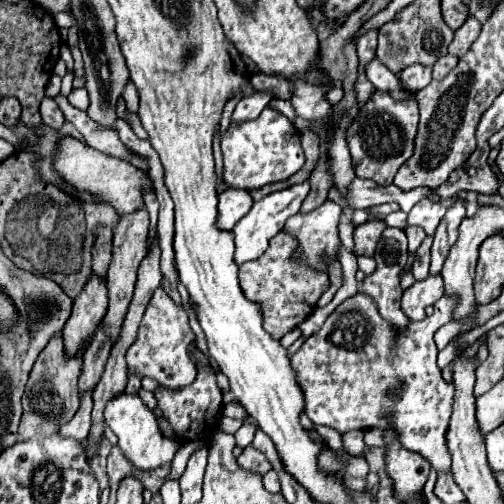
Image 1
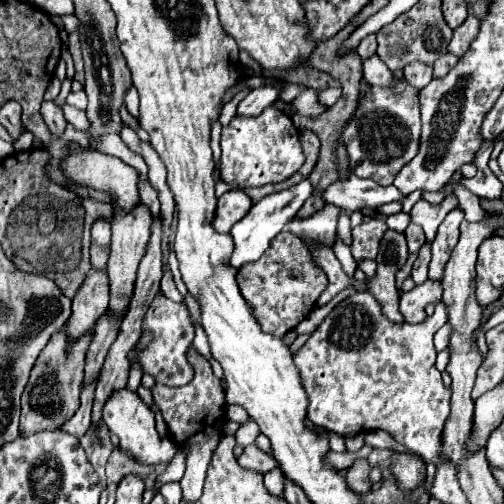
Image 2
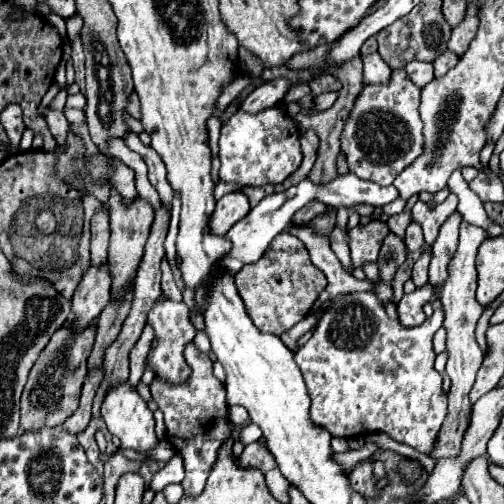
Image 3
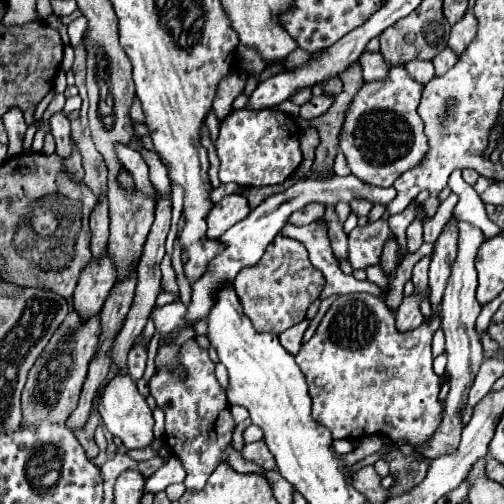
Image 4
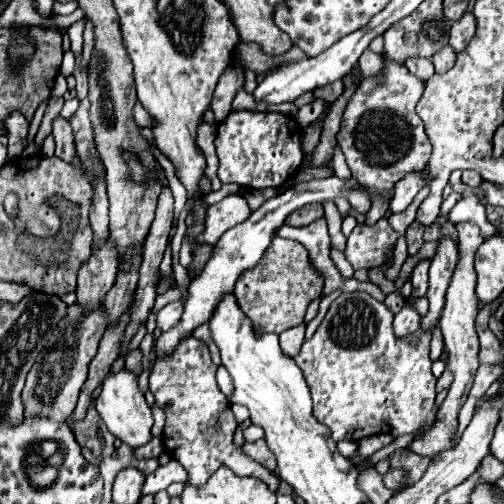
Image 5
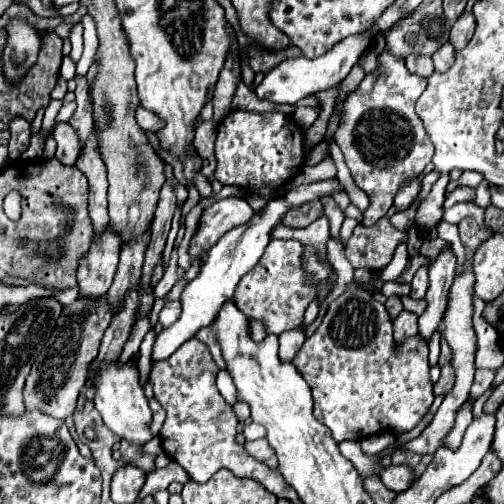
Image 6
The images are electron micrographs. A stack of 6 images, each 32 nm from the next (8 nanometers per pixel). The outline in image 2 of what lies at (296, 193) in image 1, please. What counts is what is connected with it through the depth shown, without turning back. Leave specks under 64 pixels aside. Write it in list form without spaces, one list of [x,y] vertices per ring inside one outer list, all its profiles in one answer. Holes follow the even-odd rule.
[[[302,180],[300,184],[296,184],[296,186],[288,188],[288,190],[274,192],[274,194],[262,198],[260,202],[256,202],[256,204],[250,208],[250,212],[244,216],[244,220],[236,222],[234,228],[230,230],[230,234],[232,234],[232,238],[234,238],[234,244],[236,244],[234,254],[232,254],[232,264],[236,264],[236,268],[240,268],[240,266],[246,264],[246,262],[258,260],[258,258],[266,252],[266,248],[270,246],[270,240],[272,240],[278,232],[282,232],[282,228],[286,226],[286,222],[288,222],[292,216],[296,216],[296,212],[300,210],[300,206],[304,204],[304,200],[306,200],[310,194],[312,194],[312,184],[310,184],[308,180]]]

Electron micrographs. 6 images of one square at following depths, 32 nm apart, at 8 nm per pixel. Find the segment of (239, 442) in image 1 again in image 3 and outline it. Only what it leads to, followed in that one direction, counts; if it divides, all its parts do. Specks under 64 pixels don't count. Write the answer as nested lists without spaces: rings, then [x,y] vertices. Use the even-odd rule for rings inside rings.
[[[254,422],[246,424],[246,426],[240,430],[240,442],[242,442],[244,446],[250,444],[250,442],[256,442],[260,436],[262,436],[262,434],[260,434],[260,428],[258,428]]]

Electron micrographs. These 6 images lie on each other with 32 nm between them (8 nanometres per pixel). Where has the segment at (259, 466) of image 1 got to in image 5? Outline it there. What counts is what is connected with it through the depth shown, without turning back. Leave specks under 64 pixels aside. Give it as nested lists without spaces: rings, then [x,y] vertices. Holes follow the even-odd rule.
[[[262,438],[262,440],[256,440],[256,442],[252,442],[252,444],[244,444],[242,450],[244,450],[246,456],[250,456],[250,458],[256,460],[258,464],[266,466],[268,470],[272,470],[272,472],[276,470],[276,458],[274,458],[272,452],[268,450],[264,438]]]

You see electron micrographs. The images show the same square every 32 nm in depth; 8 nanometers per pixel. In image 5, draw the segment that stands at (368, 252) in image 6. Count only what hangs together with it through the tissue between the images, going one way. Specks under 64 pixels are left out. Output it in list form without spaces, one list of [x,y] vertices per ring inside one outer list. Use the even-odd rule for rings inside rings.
[[[380,218],[372,226],[356,226],[348,236],[346,258],[354,270],[384,266],[384,256],[398,240],[398,234],[390,228],[386,218]]]

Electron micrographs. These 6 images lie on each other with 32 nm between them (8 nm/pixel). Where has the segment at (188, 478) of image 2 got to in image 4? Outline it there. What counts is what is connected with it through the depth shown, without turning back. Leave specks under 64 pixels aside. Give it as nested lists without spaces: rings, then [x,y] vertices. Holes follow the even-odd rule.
[[[190,340],[184,344],[184,348],[180,348],[180,354],[180,362],[188,370],[186,378],[172,378],[166,370],[156,370],[150,380],[150,394],[154,396],[158,408],[162,408],[166,414],[164,442],[186,468],[186,490],[202,490],[220,460],[228,460],[228,464],[232,464],[238,472],[264,472],[256,468],[256,464],[248,464],[230,444],[234,420],[230,416],[230,404],[224,396],[224,388],[214,376],[214,362],[208,358],[208,350],[202,350],[196,340]]]

